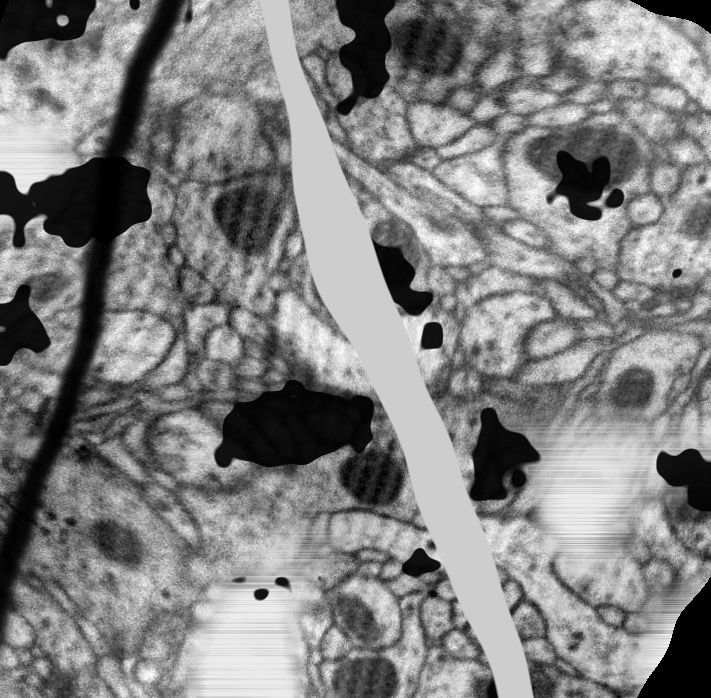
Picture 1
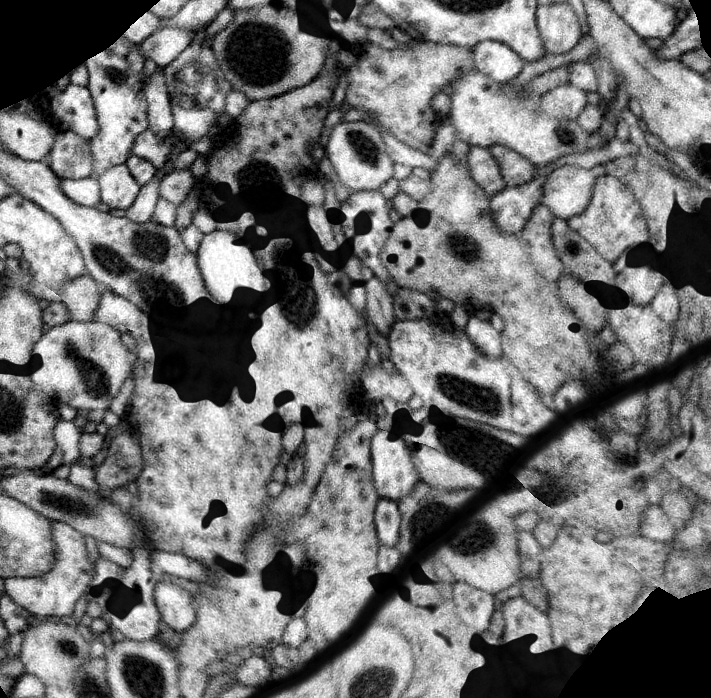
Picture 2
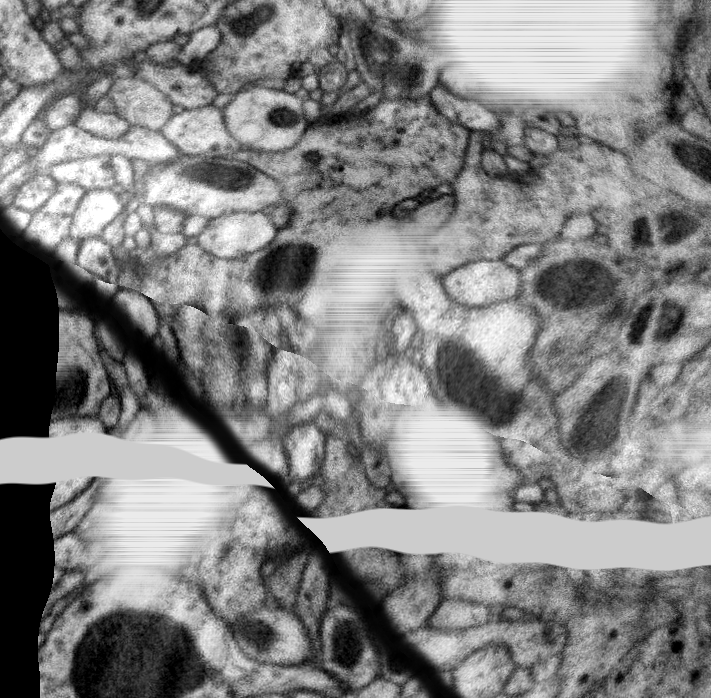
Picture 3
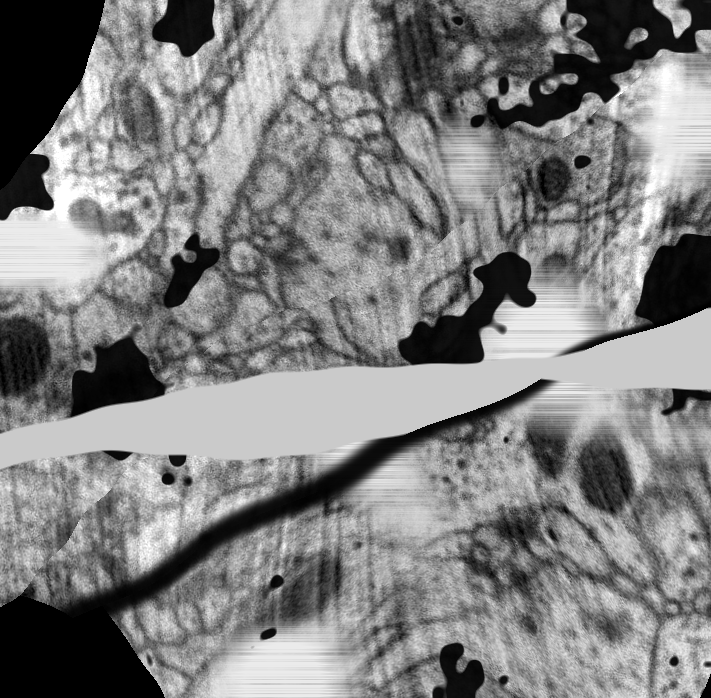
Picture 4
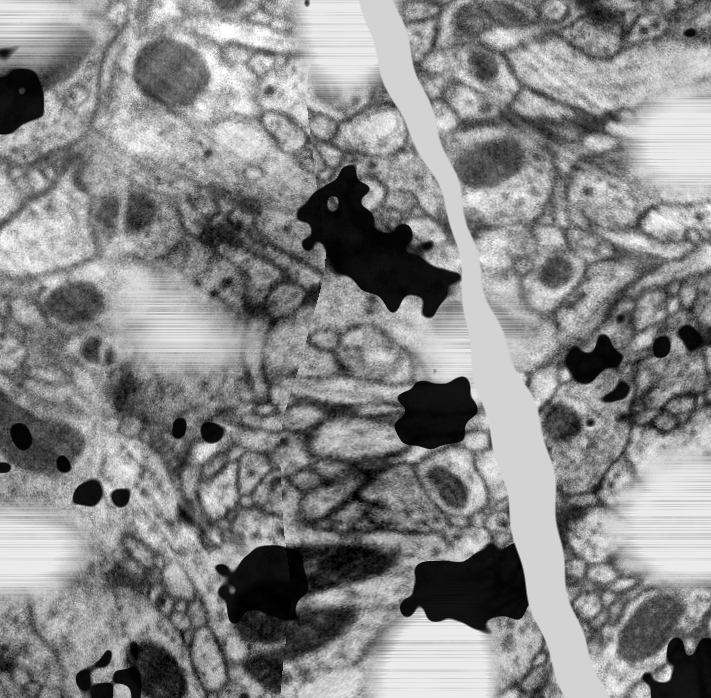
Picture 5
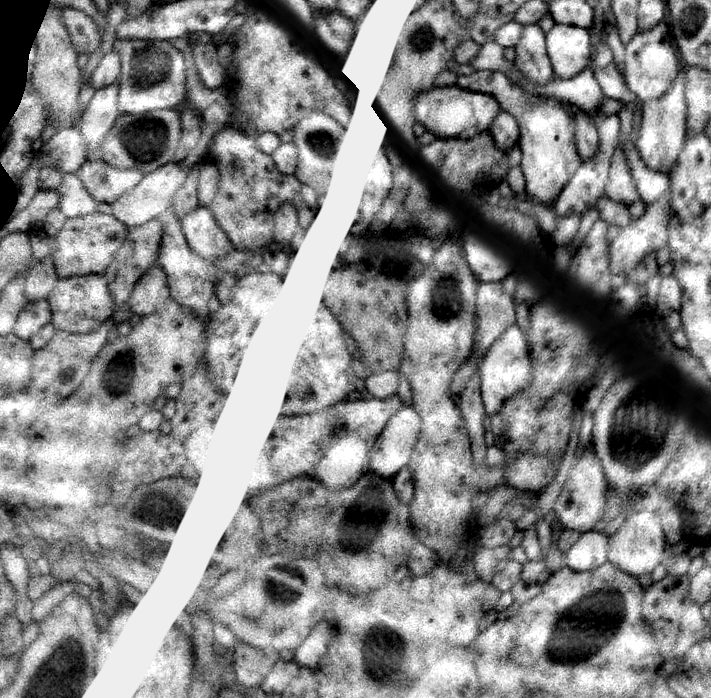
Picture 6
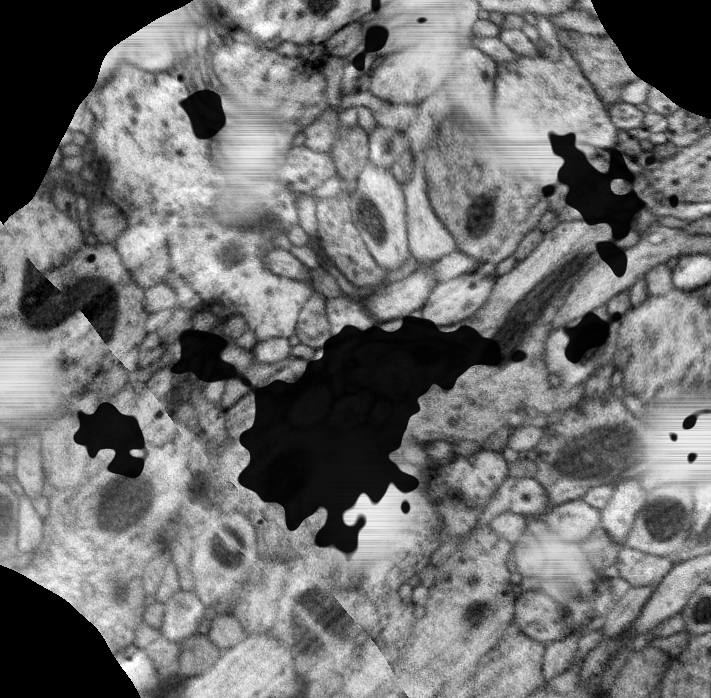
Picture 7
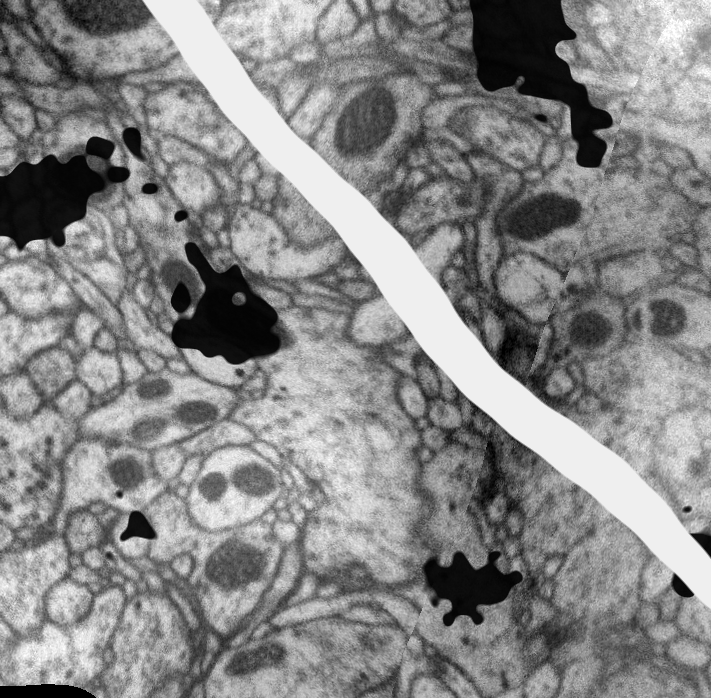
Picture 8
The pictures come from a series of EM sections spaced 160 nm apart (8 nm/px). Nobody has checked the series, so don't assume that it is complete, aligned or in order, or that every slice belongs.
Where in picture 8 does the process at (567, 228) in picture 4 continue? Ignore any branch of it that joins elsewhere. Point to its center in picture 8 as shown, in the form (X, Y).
(233, 485)

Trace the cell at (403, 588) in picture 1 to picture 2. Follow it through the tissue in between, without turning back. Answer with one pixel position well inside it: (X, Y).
(159, 119)

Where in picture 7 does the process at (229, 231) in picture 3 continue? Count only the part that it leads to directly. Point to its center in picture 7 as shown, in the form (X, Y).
(456, 299)

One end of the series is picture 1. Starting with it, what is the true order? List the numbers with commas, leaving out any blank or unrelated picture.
1, 8, 2, 3, 6, 7, 5, 4

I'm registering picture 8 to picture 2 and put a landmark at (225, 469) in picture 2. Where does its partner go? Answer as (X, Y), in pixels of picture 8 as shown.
(406, 473)

